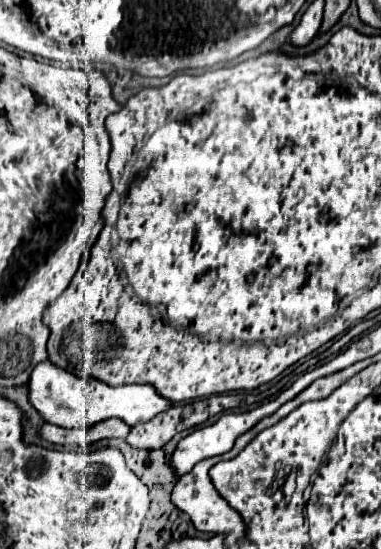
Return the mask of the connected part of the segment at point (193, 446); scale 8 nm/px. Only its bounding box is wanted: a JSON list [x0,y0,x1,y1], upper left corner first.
[171,395,287,475]

